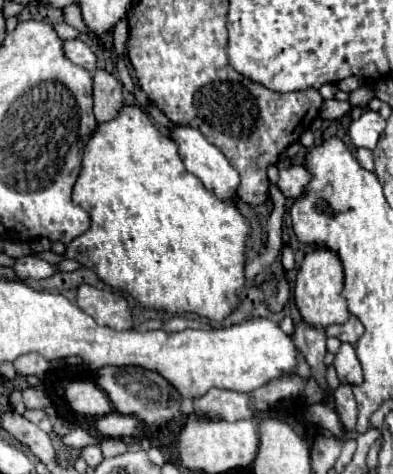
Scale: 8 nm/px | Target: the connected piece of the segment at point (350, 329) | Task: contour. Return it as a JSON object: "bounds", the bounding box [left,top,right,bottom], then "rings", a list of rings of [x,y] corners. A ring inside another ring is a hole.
{"bounds":[326,315,364,345],"rings":[[[350,315],[348,321],[342,323],[342,325],[328,325],[326,327],[326,335],[338,337],[340,341],[346,341],[346,343],[352,343],[352,345],[360,339],[362,333],[364,333],[364,325],[354,315]]]}

